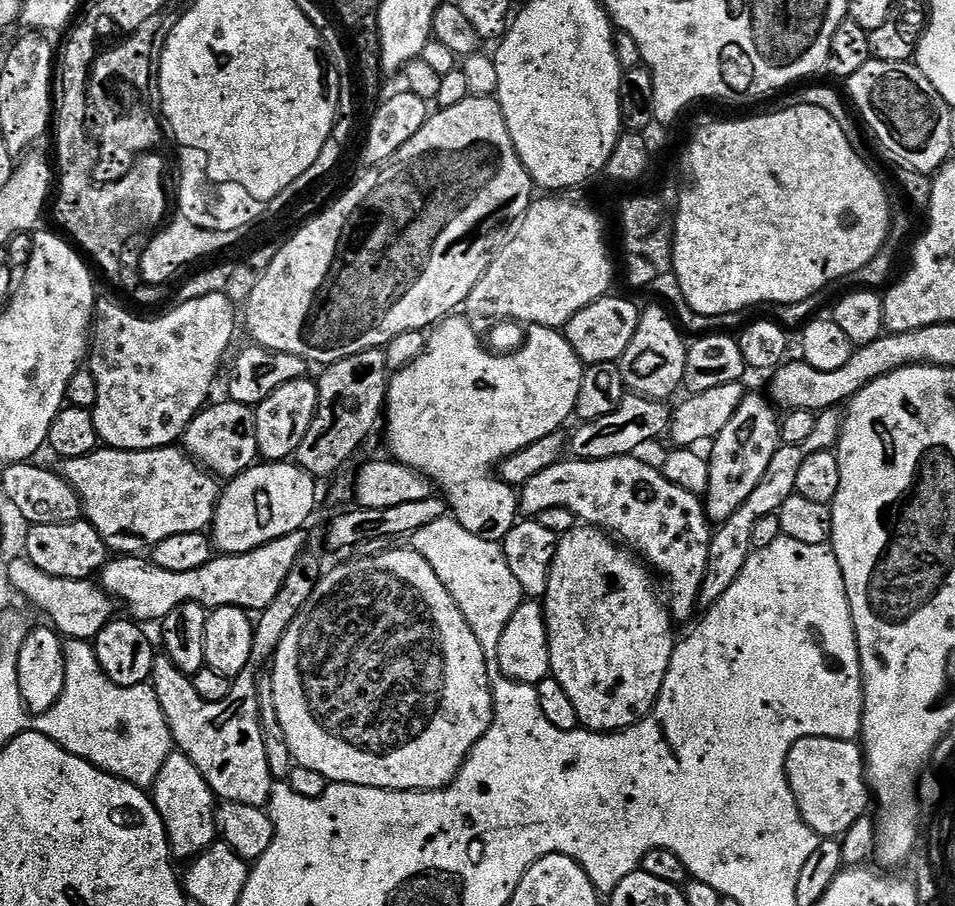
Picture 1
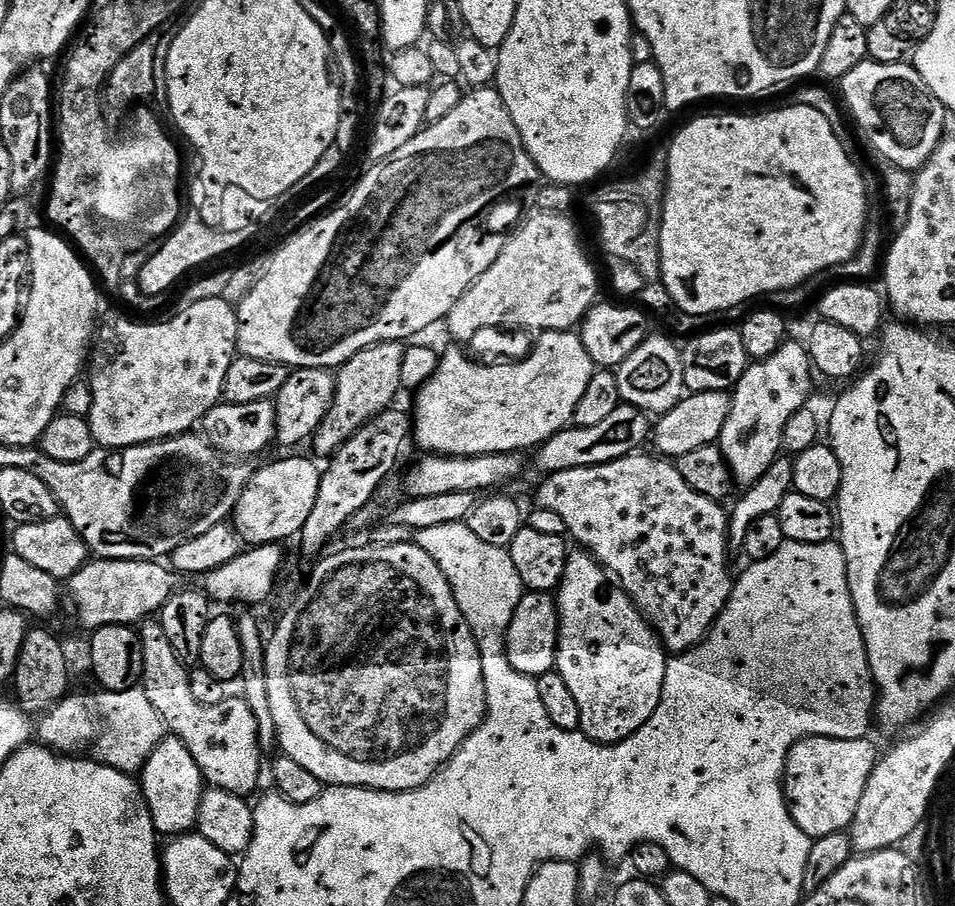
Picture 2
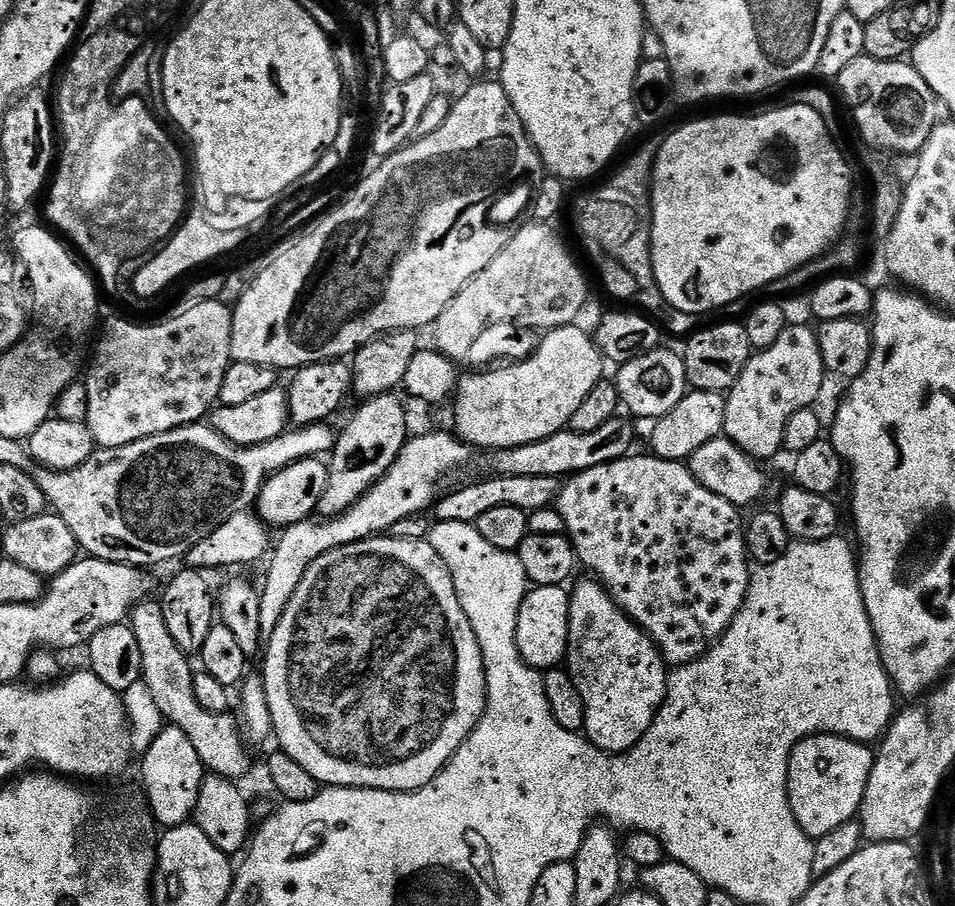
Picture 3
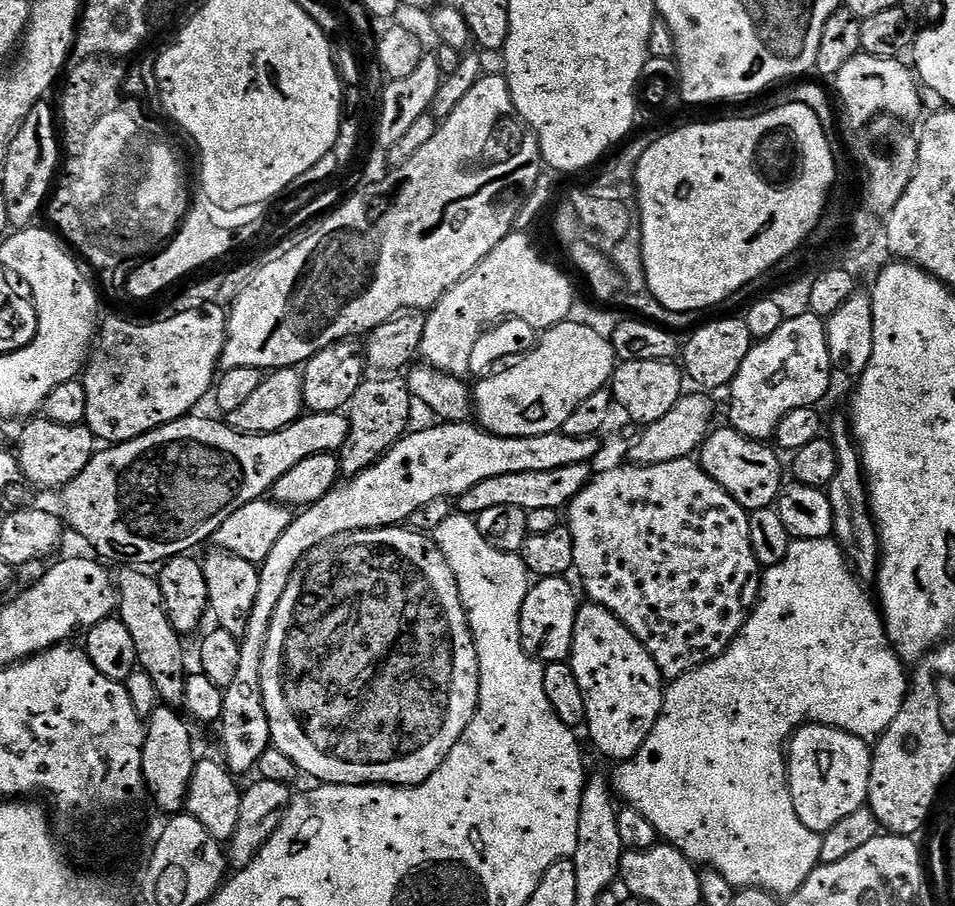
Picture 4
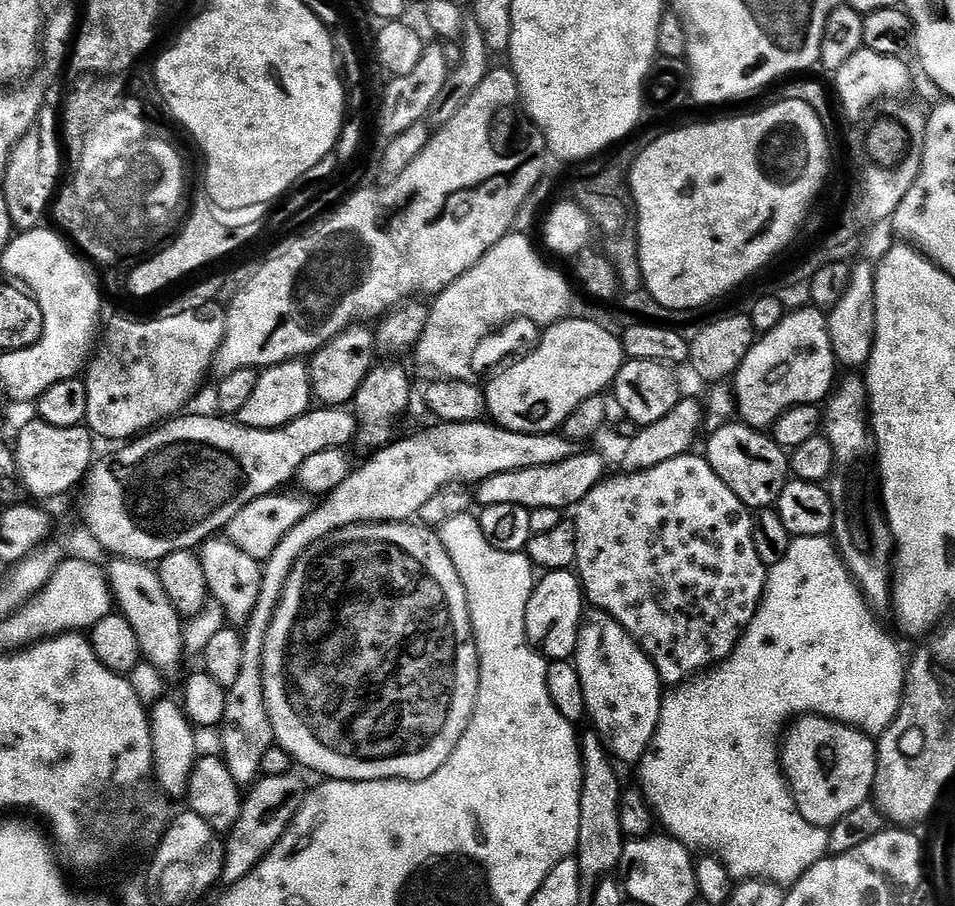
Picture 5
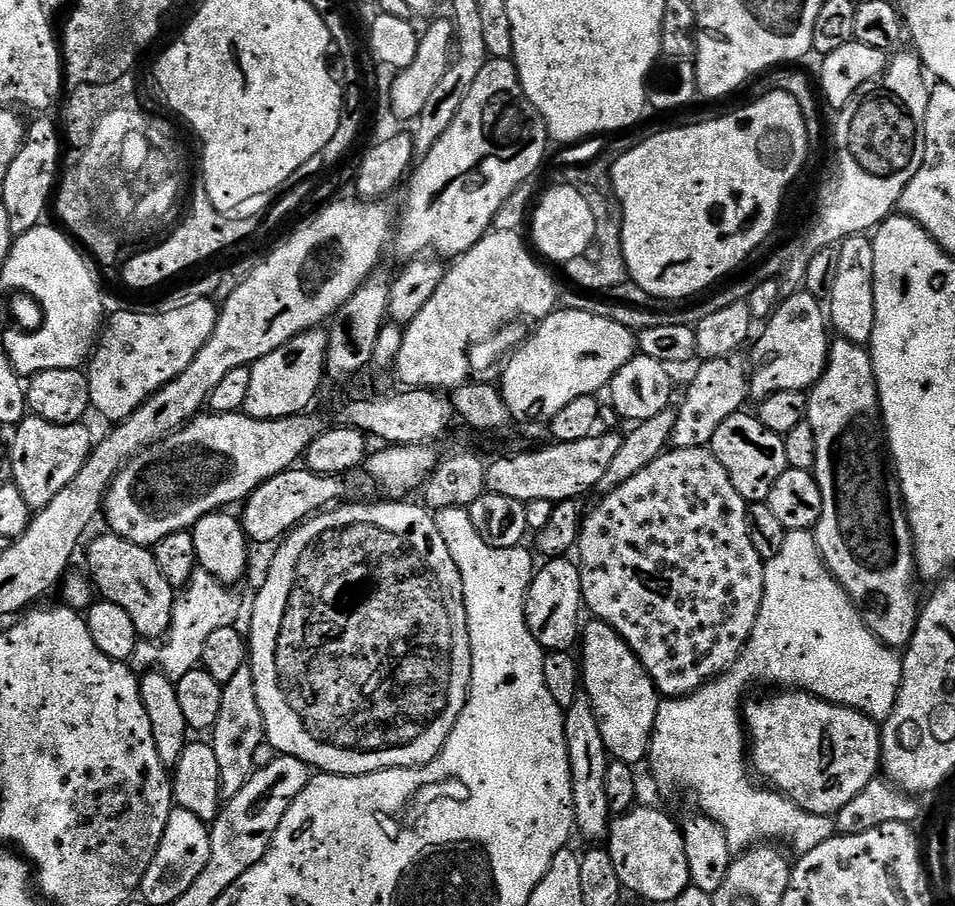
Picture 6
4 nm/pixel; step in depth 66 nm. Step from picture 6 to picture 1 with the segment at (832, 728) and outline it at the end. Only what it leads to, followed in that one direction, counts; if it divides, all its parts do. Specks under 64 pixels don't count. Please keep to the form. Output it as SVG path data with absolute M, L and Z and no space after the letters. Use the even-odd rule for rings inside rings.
M833 736L802 738L794 742L786 758L786 774L800 817L806 822L806 826L810 826L810 830L814 830L821 838L843 838L850 826L854 826L854 822L858 822L858 818L869 811L870 781L866 775L866 759L861 745L856 740L839 740Z

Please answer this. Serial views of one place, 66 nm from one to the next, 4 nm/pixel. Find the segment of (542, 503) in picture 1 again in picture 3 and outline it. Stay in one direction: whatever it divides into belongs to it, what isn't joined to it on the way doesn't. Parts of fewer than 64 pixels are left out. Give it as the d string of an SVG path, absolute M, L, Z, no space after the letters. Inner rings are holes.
M629 454L624 457L623 460L611 460L608 464L599 464L594 466L590 470L585 472L577 472L565 479L563 483L559 485L559 495L554 501L554 508L560 511L560 520L564 523L563 531L566 533L569 540L571 540L572 545L576 547L577 557L584 558L588 556L588 560L592 564L596 564L595 575L598 577L601 584L607 588L608 592L615 600L617 606L621 608L628 617L630 617L635 624L645 632L648 637L652 640L653 644L656 645L656 649L660 652L660 655L664 658L665 665L668 666L679 666L682 664L689 664L694 662L699 656L705 656L708 653L708 649L724 635L724 631L732 625L732 619L739 614L742 606L744 605L744 599L748 593L748 587L752 581L752 572L750 571L750 561L748 558L748 548L744 544L744 530L746 527L745 521L742 519L741 509L734 507L730 502L726 502L726 498L718 498L718 494L710 494L710 490L706 490L706 486L702 486L702 482L698 482L694 478L694 474L688 468L687 463L681 462L679 460L662 460L659 456L653 456L651 454L645 454L645 456L636 456L637 454Z

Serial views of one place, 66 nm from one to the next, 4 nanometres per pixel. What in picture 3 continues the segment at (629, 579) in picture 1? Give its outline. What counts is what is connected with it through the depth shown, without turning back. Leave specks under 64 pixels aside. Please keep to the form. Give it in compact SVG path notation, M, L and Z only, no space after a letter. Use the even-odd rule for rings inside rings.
M591 579L582 581L576 589L573 587L568 597L570 622L566 670L572 675L574 686L578 686L578 694L582 694L586 706L583 735L604 752L628 752L644 737L646 730L650 730L656 711L664 705L670 672L650 637L617 606L599 579Z

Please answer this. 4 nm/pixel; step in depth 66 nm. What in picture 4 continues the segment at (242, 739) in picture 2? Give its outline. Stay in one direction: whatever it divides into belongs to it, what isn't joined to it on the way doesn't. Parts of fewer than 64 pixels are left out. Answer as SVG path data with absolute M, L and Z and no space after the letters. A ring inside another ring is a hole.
M132 566L125 567L123 571L118 576L118 619L134 638L137 665L152 679L157 697L165 705L183 705L190 675L190 669L184 665L185 641L170 622L160 585L144 573L147 571Z

